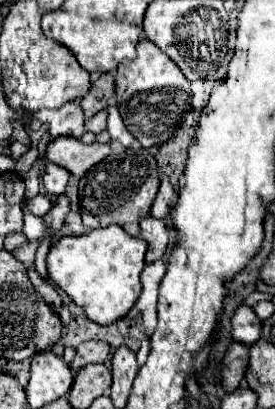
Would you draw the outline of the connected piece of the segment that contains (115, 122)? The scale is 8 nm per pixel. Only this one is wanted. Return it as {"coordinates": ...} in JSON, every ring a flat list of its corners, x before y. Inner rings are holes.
{"coordinates":[[109,105,109,107,107,107,107,111,109,111,109,125,107,125,107,131,109,131,111,139,121,141,125,147,127,147,127,145,131,145,133,135,125,129,123,119,121,119,121,115,119,115,119,111,117,111,117,105]]}

